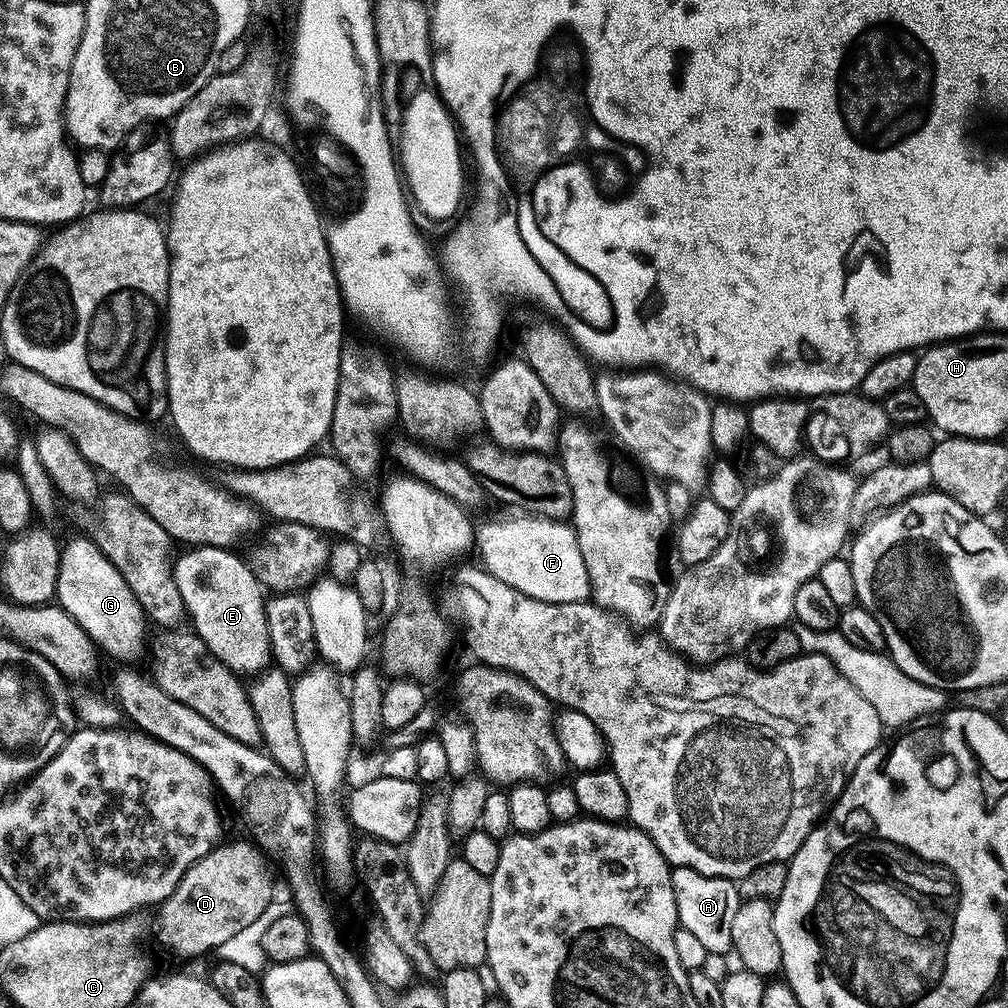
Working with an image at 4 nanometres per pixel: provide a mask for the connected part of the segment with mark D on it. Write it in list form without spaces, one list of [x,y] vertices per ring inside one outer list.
[[[245,840],[217,844],[186,870],[176,891],[159,905],[160,940],[174,955],[204,956],[207,952],[215,953],[222,942],[229,941],[234,934],[254,923],[274,900],[269,861],[255,843]]]

